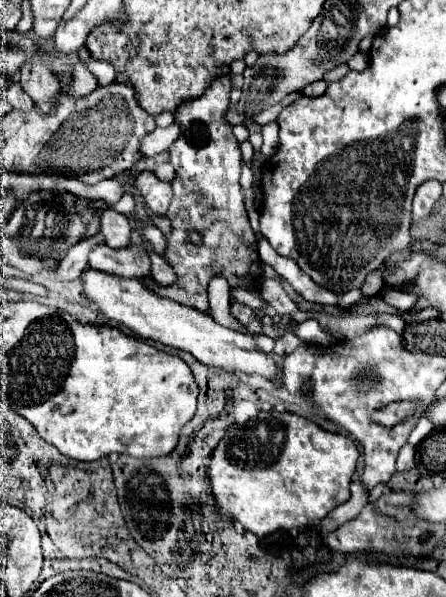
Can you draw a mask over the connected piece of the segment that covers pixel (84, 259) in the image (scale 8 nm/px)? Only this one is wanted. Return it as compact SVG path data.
M98 232L98 234L94 234L94 236L90 236L90 238L86 238L86 240L82 240L82 242L78 242L76 246L74 246L74 250L70 250L68 254L66 254L66 258L58 264L58 268L54 270L54 274L56 274L56 278L60 280L60 282L66 282L66 280L76 280L78 278L78 274L84 270L84 266L88 264L88 252L94 248L94 244L98 244L98 242L104 242L104 236Z

